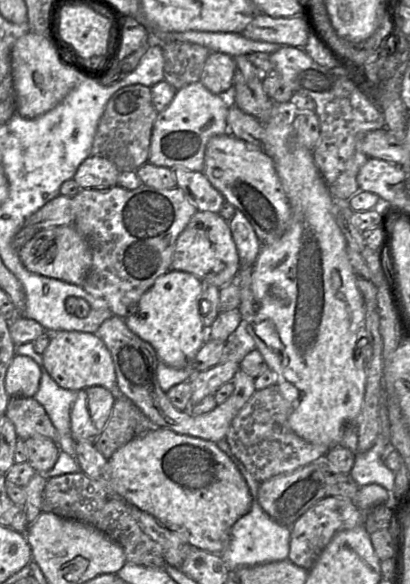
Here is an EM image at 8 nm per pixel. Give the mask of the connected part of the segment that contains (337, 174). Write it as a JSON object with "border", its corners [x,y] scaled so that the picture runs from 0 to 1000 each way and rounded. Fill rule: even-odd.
{"border":[[[688,79],[659,92],[676,125],[717,159],[766,171],[780,207],[780,235],[763,269],[802,327],[815,339],[851,342],[878,327],[871,300],[900,272],[876,255],[876,236],[898,224],[937,221],[939,204],[922,182],[900,168],[880,146],[834,116],[798,118],[773,110],[741,82]]]}

